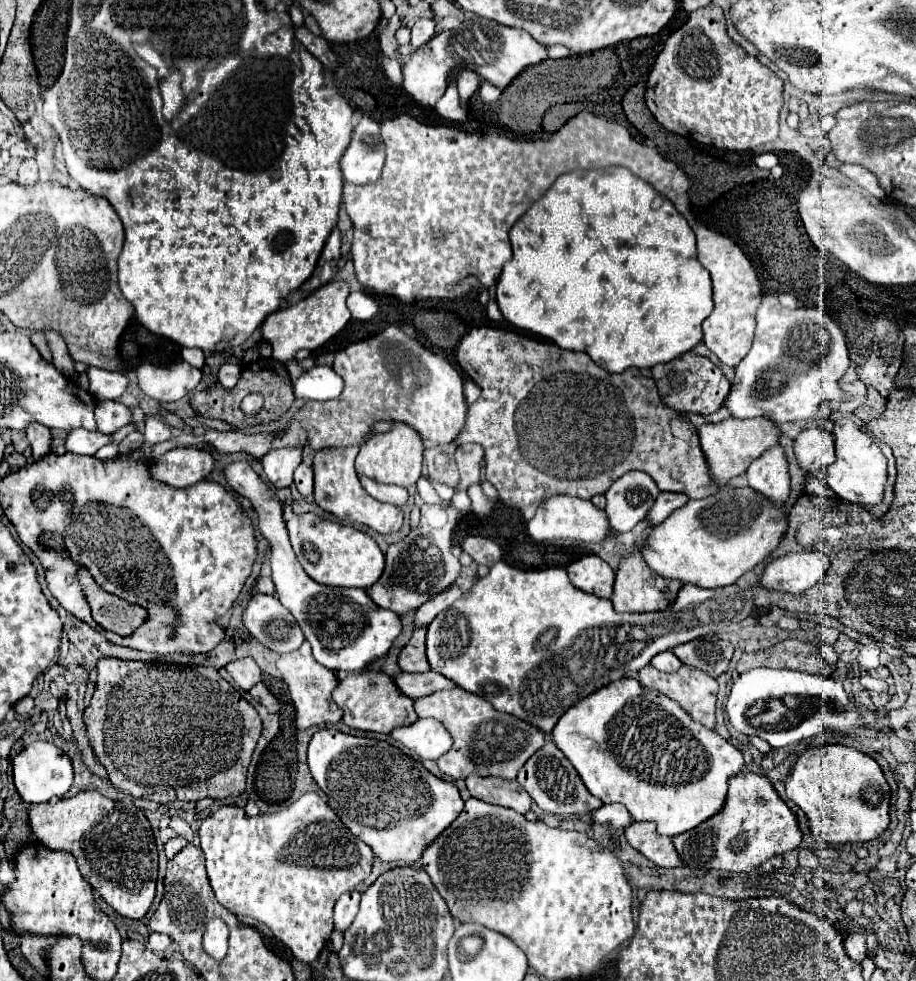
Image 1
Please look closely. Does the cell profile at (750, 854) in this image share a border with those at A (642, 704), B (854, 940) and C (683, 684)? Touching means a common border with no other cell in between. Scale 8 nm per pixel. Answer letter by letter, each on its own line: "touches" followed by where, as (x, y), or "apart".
A: touches (717, 811)
B: apart
C: apart

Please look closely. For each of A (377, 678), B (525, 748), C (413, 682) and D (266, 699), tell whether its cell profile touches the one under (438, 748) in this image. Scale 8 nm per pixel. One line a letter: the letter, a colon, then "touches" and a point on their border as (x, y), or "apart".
A: touches (404, 725)
B: touches (446, 731)
C: apart
D: apart

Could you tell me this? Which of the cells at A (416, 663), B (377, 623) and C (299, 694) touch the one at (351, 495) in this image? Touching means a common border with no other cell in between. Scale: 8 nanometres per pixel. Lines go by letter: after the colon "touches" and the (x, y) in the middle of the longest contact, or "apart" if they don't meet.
A: apart
B: apart
C: apart

